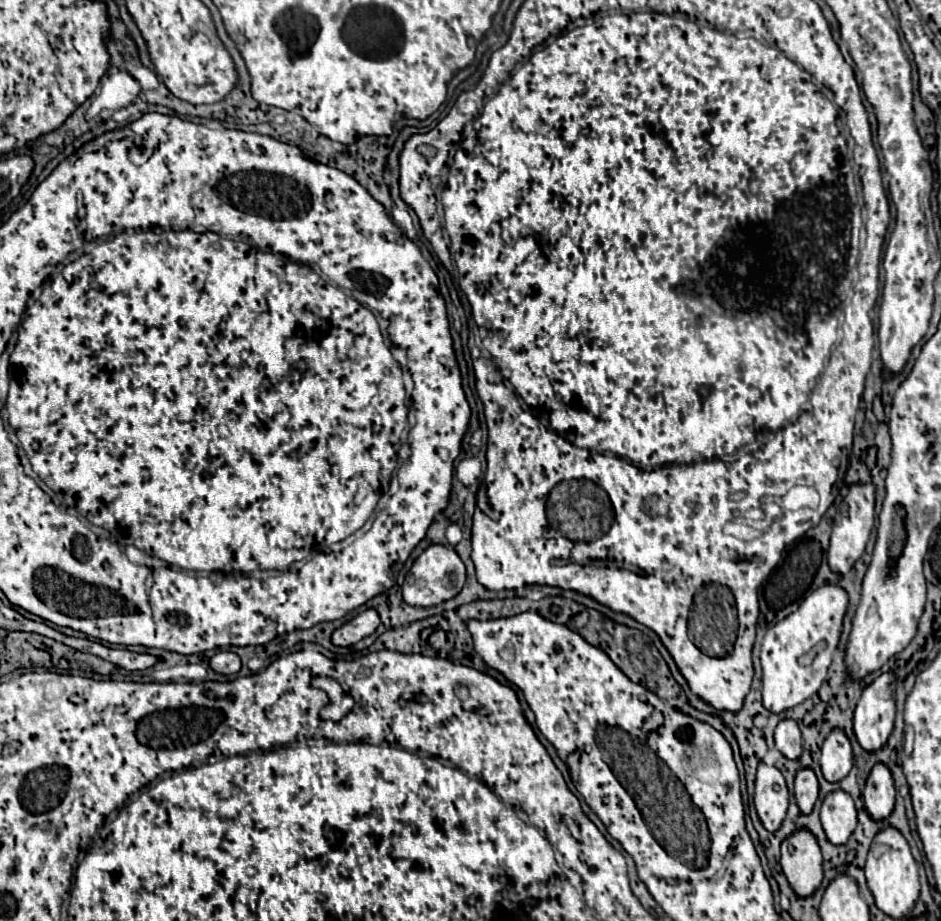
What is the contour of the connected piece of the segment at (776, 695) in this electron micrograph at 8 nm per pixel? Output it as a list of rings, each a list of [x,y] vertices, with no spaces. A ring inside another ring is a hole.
[[[824,585],[804,599],[804,603],[788,615],[788,619],[776,623],[762,641],[762,705],[770,713],[784,713],[806,699],[810,699],[822,687],[826,671],[836,651],[842,619],[848,607],[848,595],[840,587]]]

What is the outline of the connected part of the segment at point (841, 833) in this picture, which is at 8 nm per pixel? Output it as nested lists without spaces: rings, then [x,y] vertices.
[[[844,791],[828,793],[820,809],[820,819],[828,841],[834,845],[846,845],[858,823],[852,797]]]

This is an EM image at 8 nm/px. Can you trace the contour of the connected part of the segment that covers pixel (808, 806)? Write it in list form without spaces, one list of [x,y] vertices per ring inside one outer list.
[[[802,769],[796,773],[794,781],[794,797],[804,815],[810,815],[814,803],[818,801],[818,779],[812,769]]]

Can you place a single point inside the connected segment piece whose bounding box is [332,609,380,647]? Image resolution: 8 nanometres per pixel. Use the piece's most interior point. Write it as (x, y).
(365, 624)

